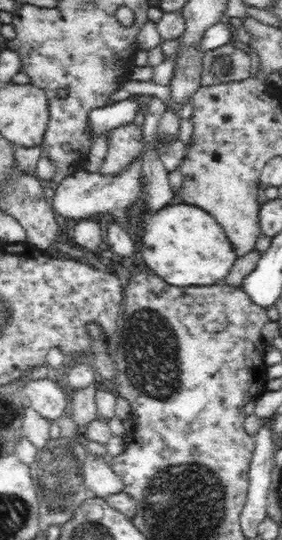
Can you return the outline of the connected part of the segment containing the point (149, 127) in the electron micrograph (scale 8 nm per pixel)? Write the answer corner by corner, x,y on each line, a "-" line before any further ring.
153,100
145,113
142,125
142,174
147,177
147,215
154,215
160,207
177,200
168,180
168,170
160,161
156,146
156,129
163,112
162,100

